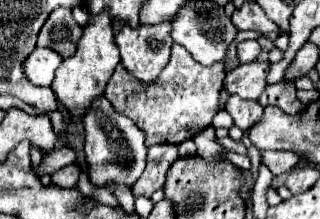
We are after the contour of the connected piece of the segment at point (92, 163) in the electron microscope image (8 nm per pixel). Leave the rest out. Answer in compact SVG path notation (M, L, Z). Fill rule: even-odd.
M98 96L98 98L92 100L92 104L82 114L82 124L84 124L84 130L86 130L84 154L86 154L92 184L104 186L106 182L116 182L116 184L132 186L140 178L140 174L142 174L142 170L146 166L144 132L140 132L140 128L136 128L136 124L130 118L126 118L124 114L114 110L114 106L104 96ZM114 128L120 132L118 144L122 144L126 148L126 152L114 150L114 140L110 138L110 132Z

